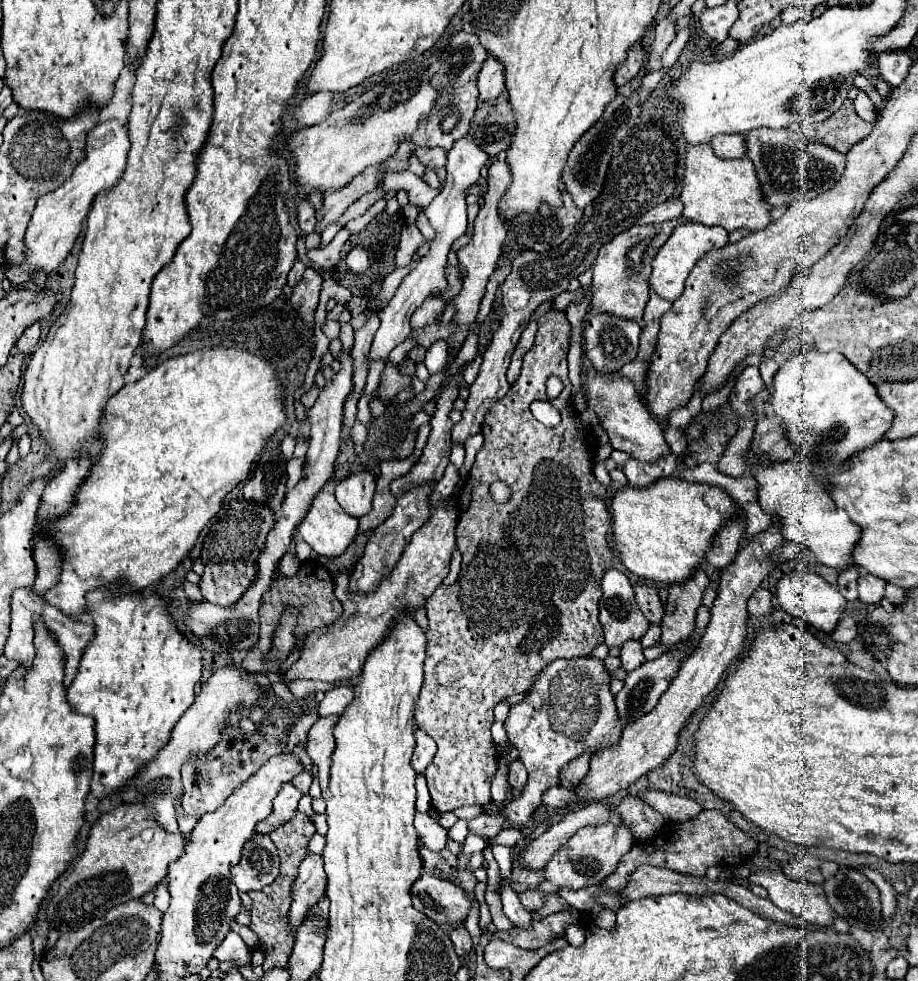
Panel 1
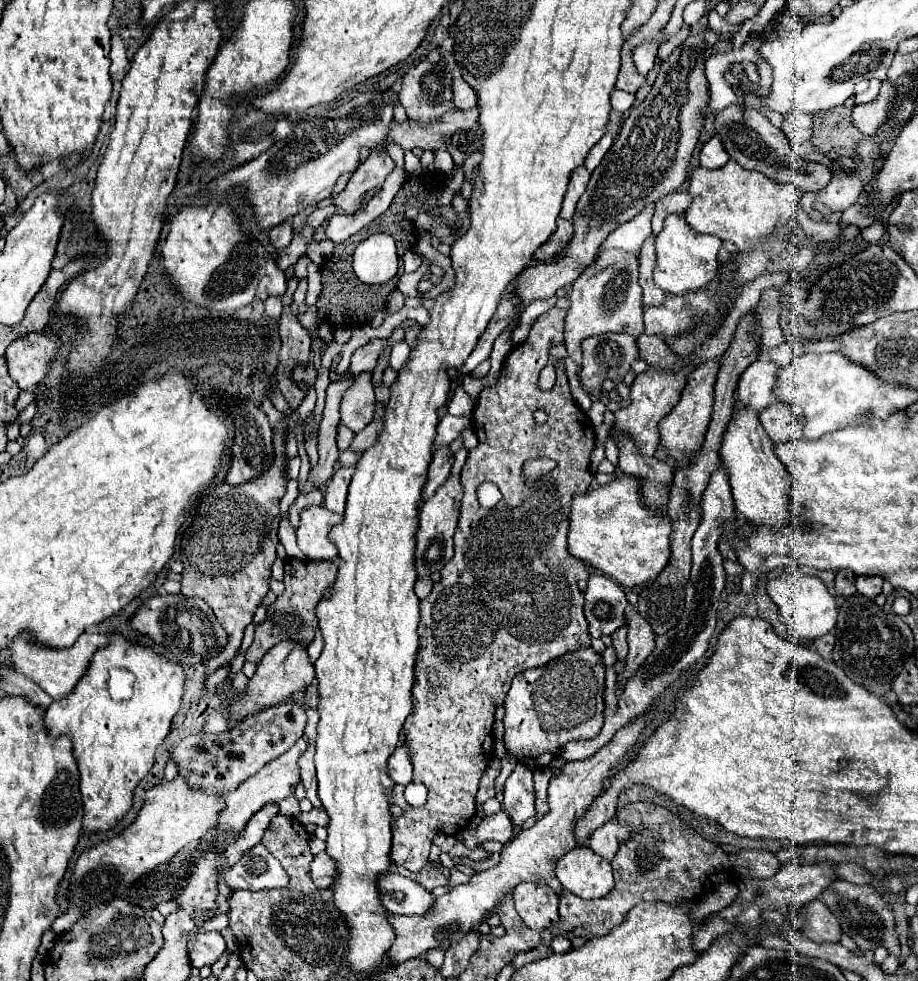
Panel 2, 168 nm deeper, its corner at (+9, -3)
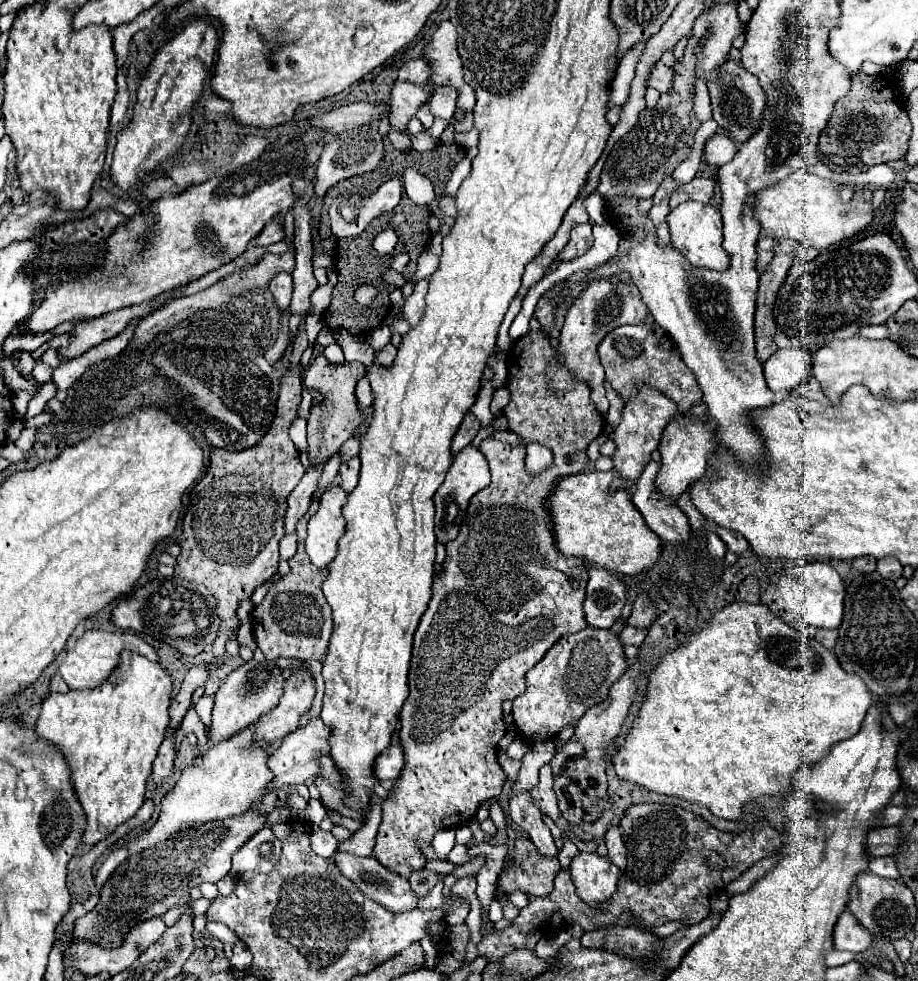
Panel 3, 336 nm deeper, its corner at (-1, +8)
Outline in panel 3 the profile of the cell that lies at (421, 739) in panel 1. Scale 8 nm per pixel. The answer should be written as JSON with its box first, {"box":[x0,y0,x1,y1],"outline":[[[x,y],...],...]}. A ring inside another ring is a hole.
{"box":[373,744,403,782],"outline":[[[399,744],[389,746],[387,750],[383,750],[373,764],[373,776],[381,782],[381,780],[395,780],[401,770],[403,770],[403,748]]]}

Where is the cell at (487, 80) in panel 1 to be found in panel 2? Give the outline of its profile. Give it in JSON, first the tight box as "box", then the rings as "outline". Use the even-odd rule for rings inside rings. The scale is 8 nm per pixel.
{"box":[453,75,477,109],"outline":[[[455,75],[453,79],[453,91],[455,91],[455,107],[457,109],[471,109],[471,107],[477,107],[477,91],[461,77],[461,75]]]}

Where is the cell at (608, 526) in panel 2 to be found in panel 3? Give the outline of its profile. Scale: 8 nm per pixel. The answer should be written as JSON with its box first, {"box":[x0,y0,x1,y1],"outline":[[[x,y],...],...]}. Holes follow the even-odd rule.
{"box":[545,472,661,574],"outline":[[[579,472],[571,476],[563,476],[557,482],[557,488],[551,490],[551,496],[547,498],[545,506],[551,514],[551,528],[555,534],[555,546],[559,554],[567,558],[583,558],[593,564],[603,566],[605,570],[611,570],[613,574],[639,574],[641,570],[653,566],[661,554],[661,540],[655,532],[649,530],[645,524],[641,512],[633,506],[627,490],[615,490],[609,492],[611,480],[617,478],[617,472]]]}

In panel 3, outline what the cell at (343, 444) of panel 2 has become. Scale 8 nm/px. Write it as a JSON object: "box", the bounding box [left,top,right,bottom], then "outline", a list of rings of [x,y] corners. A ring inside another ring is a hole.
{"box":[303,356,365,466],"outline":[[[317,356],[305,376],[303,384],[307,388],[315,388],[325,396],[323,406],[313,406],[311,414],[307,418],[307,454],[309,454],[309,466],[319,466],[319,462],[327,462],[339,446],[349,440],[361,422],[361,412],[357,408],[357,398],[355,398],[355,386],[357,382],[365,376],[365,372],[359,372],[357,362],[343,362],[343,364],[331,364],[325,356]]]}

